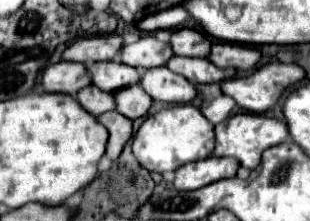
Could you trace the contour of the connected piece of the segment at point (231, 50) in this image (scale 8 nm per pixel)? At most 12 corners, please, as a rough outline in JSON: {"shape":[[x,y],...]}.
{"shape":[[214,43],[208,59],[220,69],[248,71],[262,53],[254,47]]}

